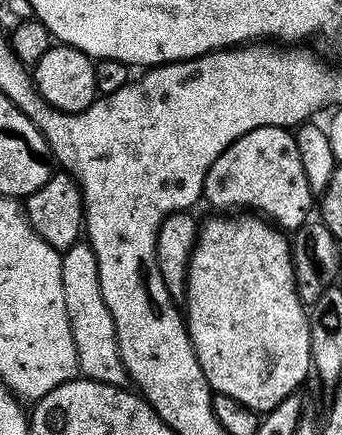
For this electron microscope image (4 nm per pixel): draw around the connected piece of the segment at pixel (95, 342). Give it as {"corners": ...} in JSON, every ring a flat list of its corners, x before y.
{"corners":[[78,244,64,251,61,257,61,279,63,304,67,304,67,320,75,340,78,371,91,382,124,387,129,382,129,374,123,368,119,356,115,320,111,312,107,312,107,304,103,304,103,292,99,288,99,264,95,264,95,252,88,244]]}

